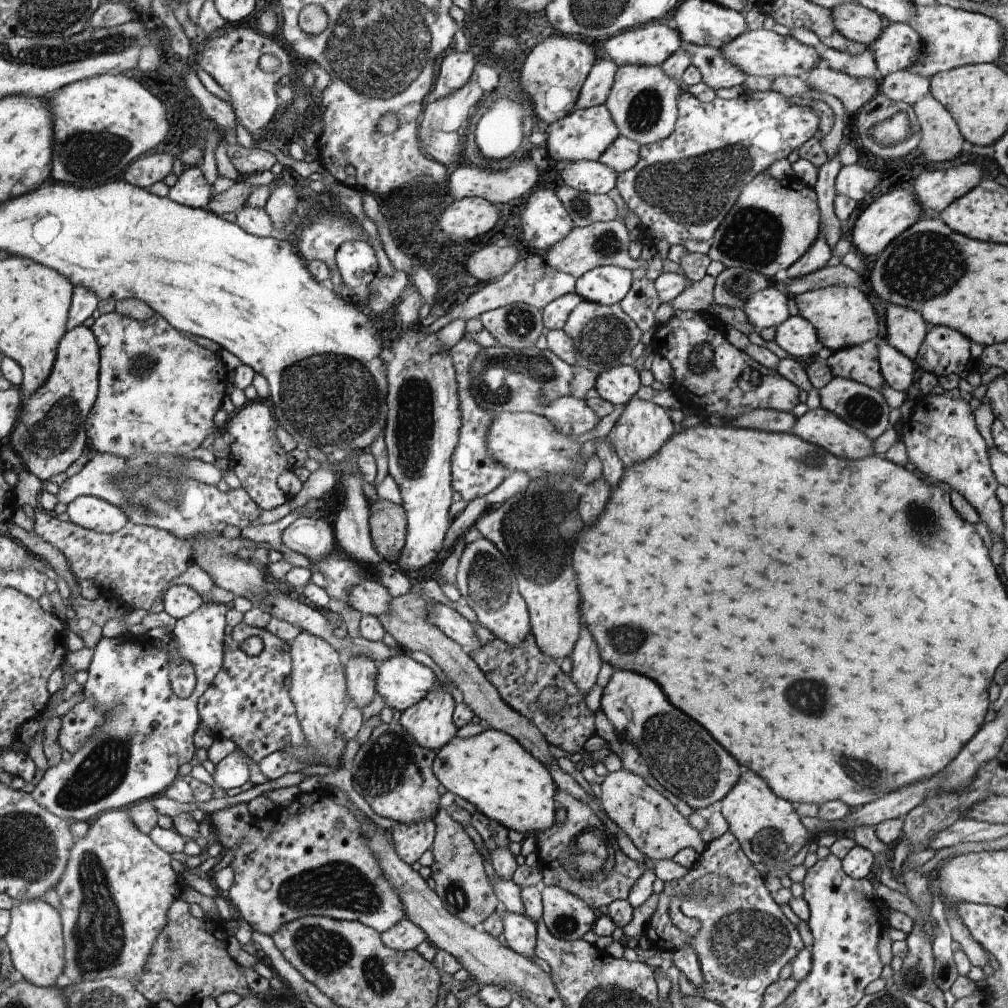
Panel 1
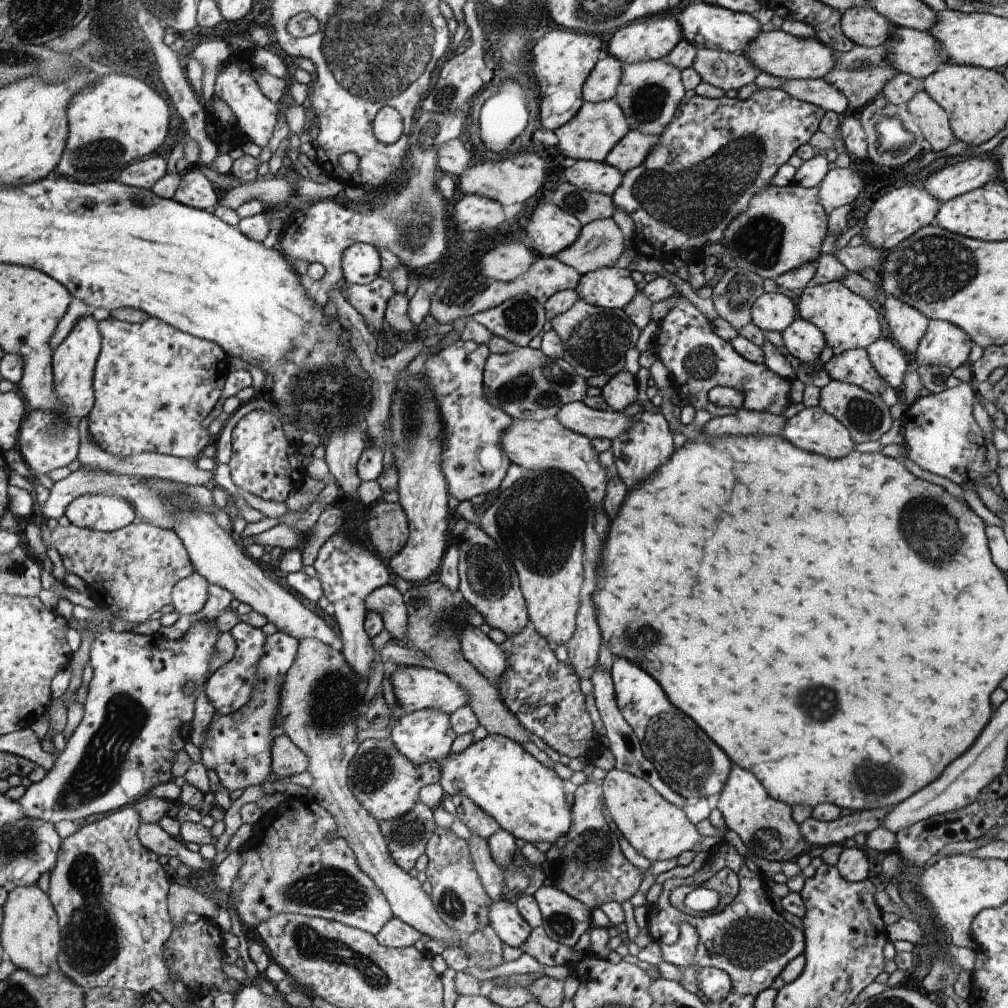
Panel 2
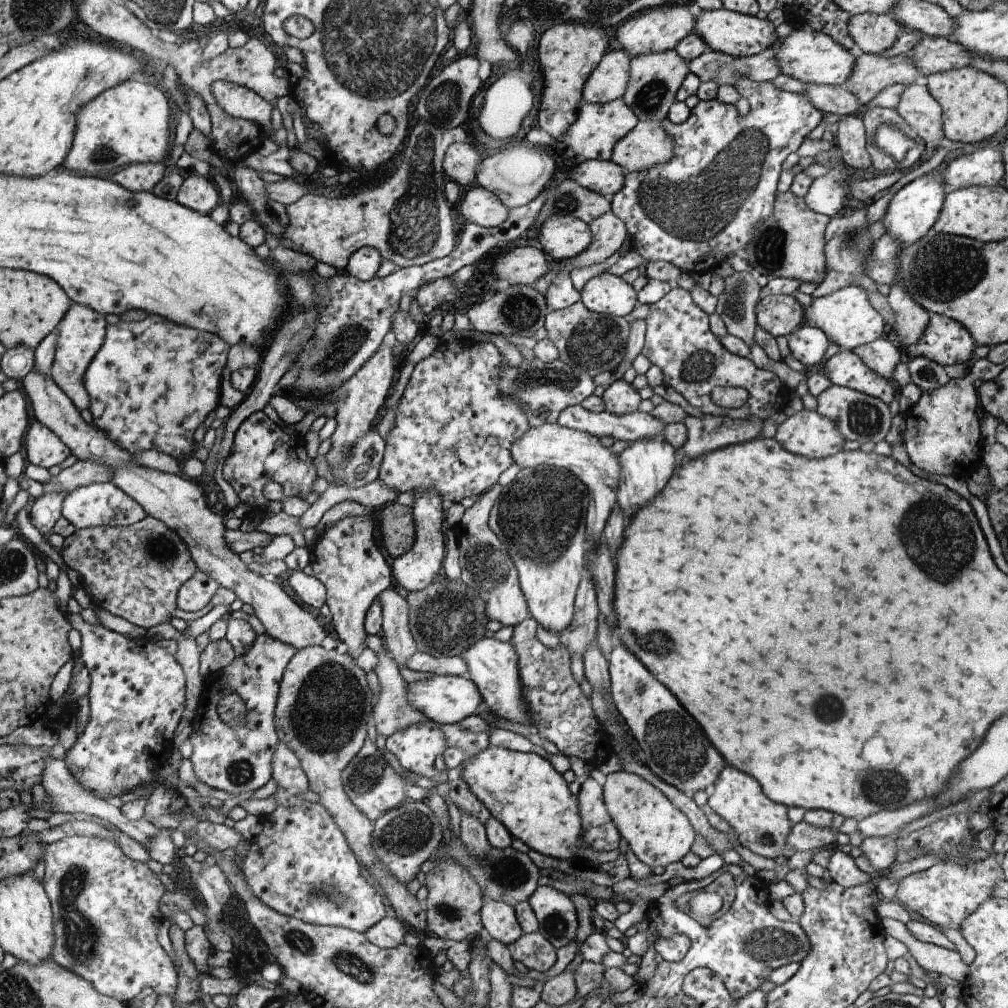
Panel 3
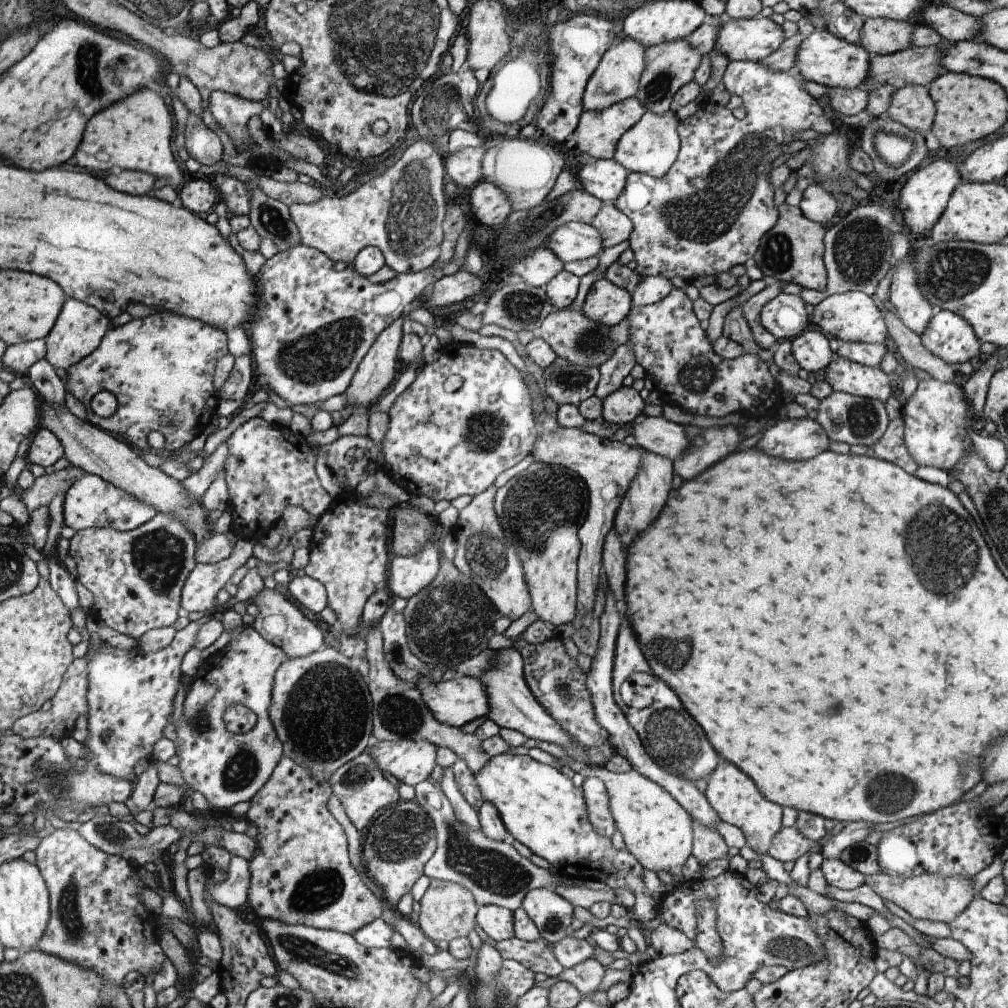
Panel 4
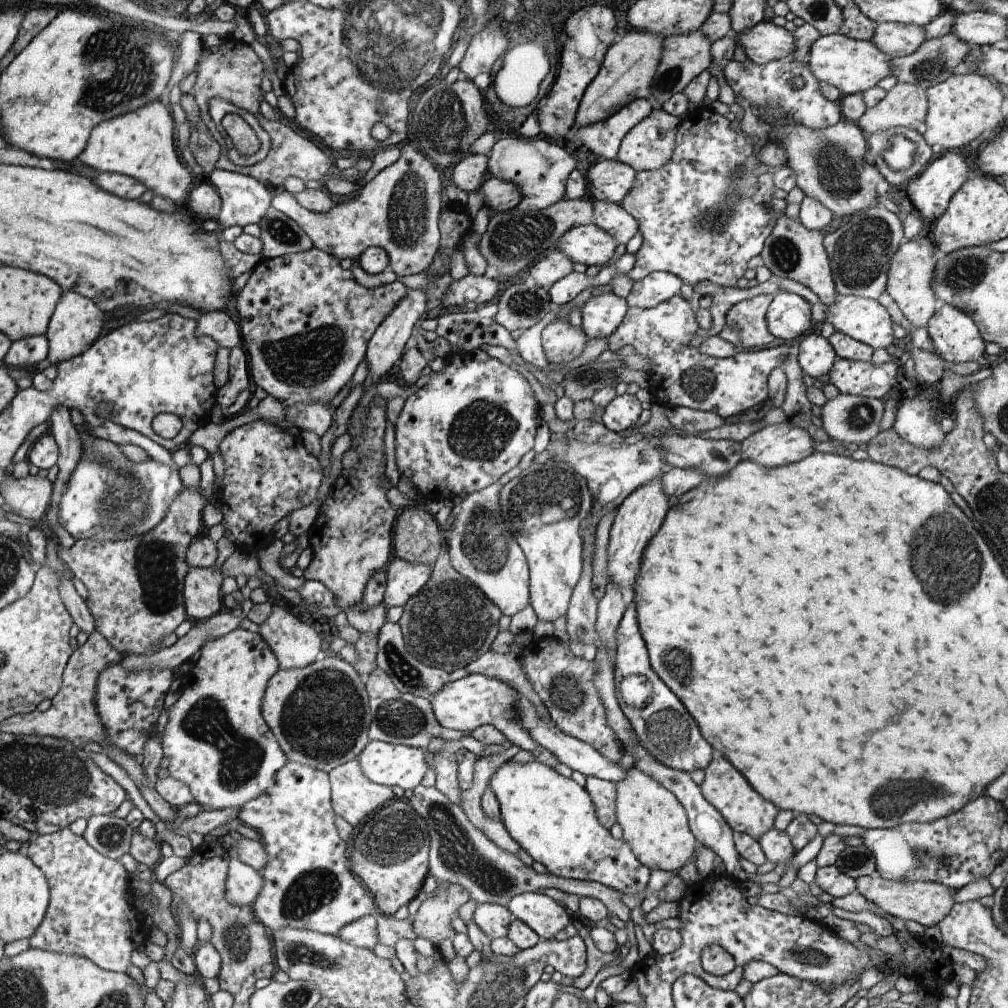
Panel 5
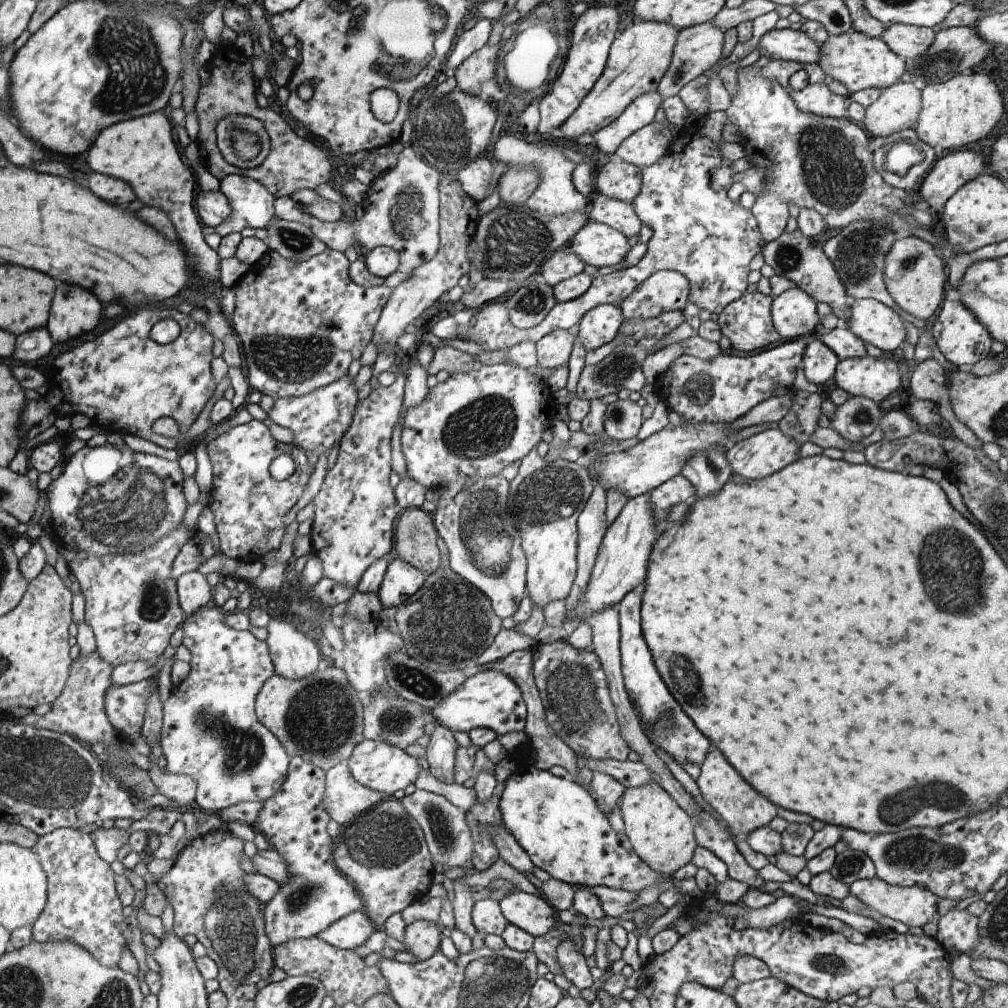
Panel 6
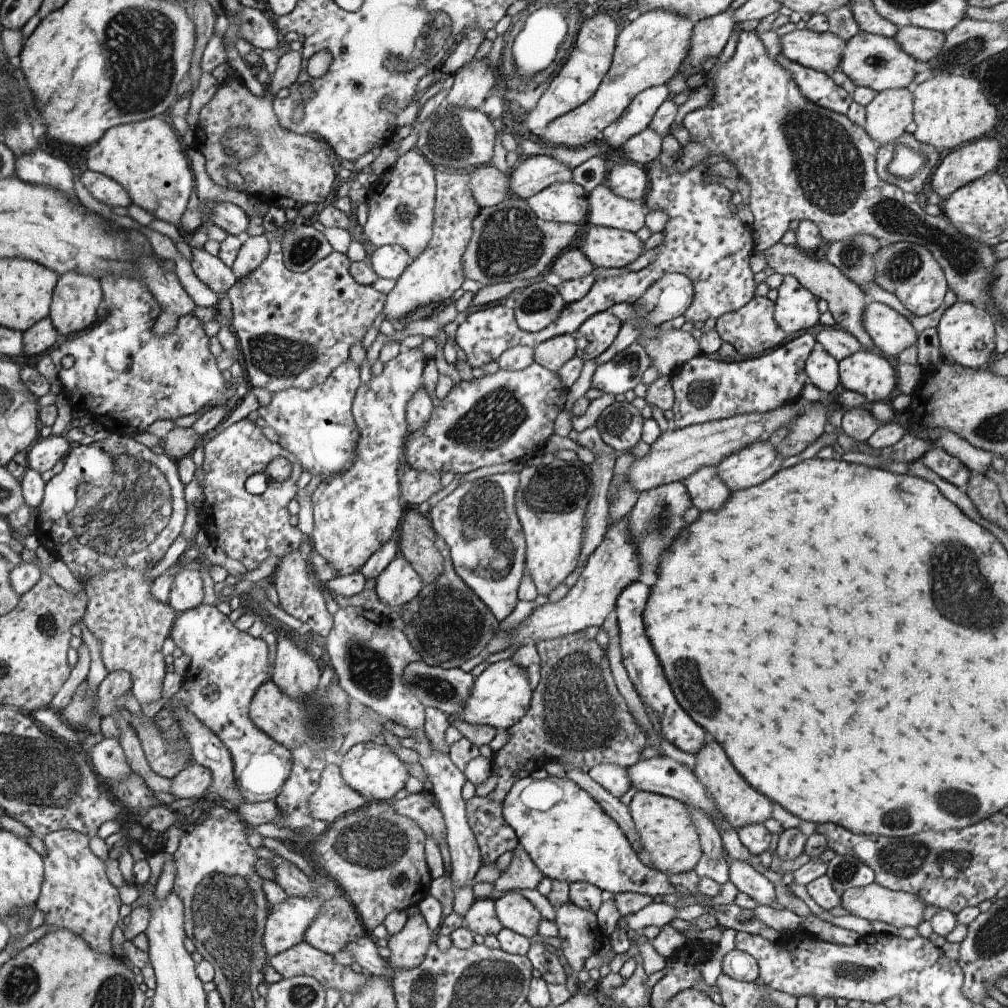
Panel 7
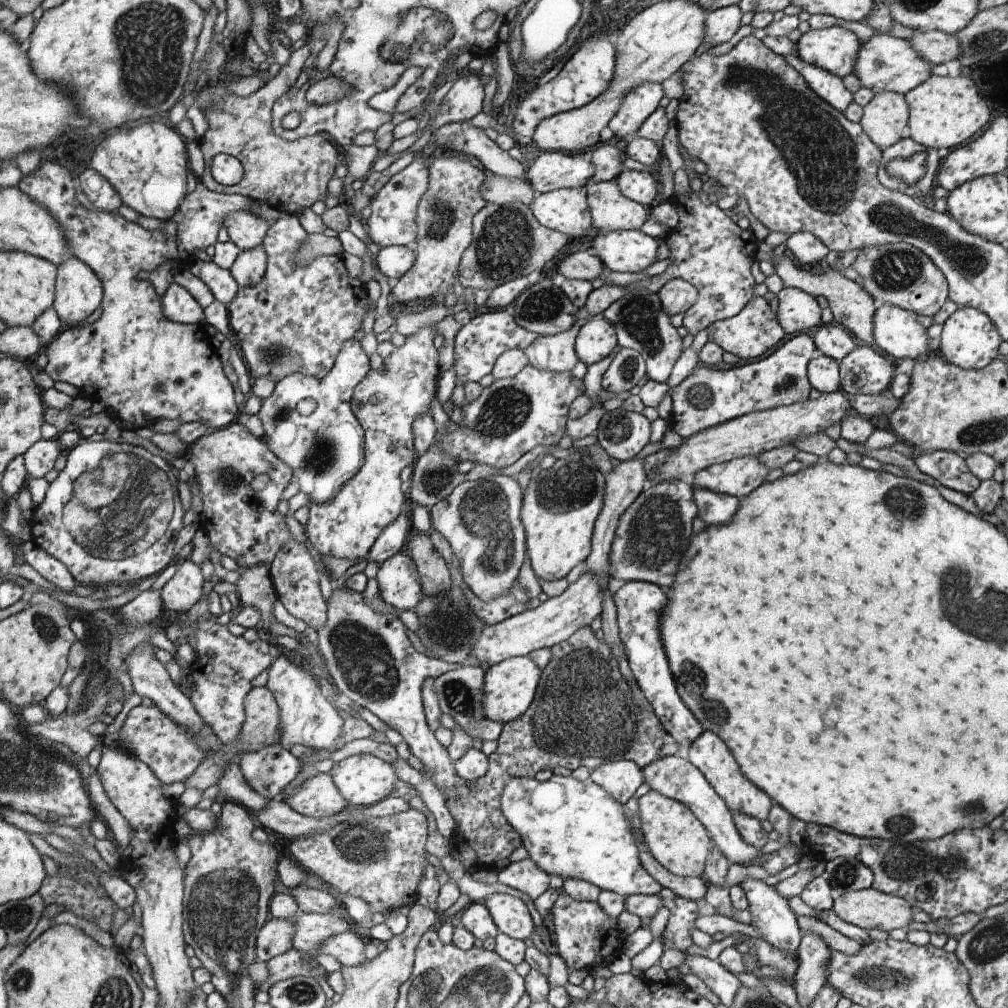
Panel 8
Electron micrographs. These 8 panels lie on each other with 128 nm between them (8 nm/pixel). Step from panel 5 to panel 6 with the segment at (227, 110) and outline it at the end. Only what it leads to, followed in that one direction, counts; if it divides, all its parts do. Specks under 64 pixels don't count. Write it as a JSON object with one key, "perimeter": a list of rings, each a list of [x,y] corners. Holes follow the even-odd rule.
{"perimeter":[[[231,114],[223,116],[216,123],[218,148],[220,149],[222,156],[226,159],[226,162],[234,165],[235,167],[240,167],[243,170],[251,170],[254,167],[260,166],[268,154],[266,154],[266,156],[258,156],[258,158],[255,156],[248,161],[236,156],[231,139],[231,130],[237,129],[238,127],[240,127],[242,130],[248,130],[248,132],[254,132],[254,134],[258,134],[258,137],[262,138],[262,140],[271,140],[271,138],[264,124],[262,124],[258,118],[254,118],[254,116]]]}

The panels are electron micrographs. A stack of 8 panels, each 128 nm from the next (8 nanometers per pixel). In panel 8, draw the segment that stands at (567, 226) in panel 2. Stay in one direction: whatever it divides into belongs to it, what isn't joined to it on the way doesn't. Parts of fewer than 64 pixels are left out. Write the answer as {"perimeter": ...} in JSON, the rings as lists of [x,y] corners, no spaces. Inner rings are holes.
{"perimeter":[[[639,230],[600,231],[596,236],[593,236],[590,251],[594,252],[604,266],[610,270],[640,272],[640,270],[644,270],[650,264],[658,261],[656,254],[658,254],[659,246],[657,239]]]}

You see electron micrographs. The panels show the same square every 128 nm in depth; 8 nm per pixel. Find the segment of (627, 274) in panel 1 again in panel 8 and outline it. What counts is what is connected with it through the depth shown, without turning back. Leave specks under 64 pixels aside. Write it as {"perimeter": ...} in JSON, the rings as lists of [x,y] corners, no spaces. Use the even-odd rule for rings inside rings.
{"perimeter":[[[604,315],[593,317],[579,330],[576,340],[577,357],[586,366],[608,357],[618,346],[616,327]]]}

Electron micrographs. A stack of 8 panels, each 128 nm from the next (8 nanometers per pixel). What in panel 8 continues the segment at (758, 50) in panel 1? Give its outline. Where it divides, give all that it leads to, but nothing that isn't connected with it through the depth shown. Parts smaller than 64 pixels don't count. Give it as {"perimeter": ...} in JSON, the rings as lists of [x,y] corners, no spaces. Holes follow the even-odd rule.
{"perimeter":[[[874,33],[861,44],[857,52],[857,60],[853,64],[852,74],[856,75],[862,87],[869,88],[875,93],[892,91],[905,95],[932,76],[931,67],[932,65],[915,51],[910,41],[890,34]]]}

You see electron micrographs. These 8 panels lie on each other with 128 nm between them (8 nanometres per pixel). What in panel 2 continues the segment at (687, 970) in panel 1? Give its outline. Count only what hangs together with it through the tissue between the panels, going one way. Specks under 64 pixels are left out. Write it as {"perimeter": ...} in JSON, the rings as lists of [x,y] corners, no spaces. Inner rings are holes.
{"perimeter":[[[682,923],[679,939],[674,945],[660,943],[663,960],[675,964],[681,970],[691,967],[695,964],[698,943],[698,931],[690,923]]]}

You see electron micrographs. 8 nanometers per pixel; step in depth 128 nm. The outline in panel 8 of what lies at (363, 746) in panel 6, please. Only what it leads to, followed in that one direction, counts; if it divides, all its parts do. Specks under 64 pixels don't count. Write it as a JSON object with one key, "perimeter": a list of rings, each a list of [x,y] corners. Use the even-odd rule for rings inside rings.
{"perimeter":[[[361,753],[335,762],[329,772],[345,799],[354,807],[369,807],[384,800],[396,782],[392,763]]]}

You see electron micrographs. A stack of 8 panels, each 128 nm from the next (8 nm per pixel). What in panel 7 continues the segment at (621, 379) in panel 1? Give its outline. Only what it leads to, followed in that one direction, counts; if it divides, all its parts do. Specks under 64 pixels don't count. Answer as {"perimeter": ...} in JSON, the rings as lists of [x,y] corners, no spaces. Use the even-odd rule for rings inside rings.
{"perimeter":[[[626,400],[614,401],[607,406],[596,422],[604,442],[617,454],[629,452],[640,440],[642,424],[642,414]]]}

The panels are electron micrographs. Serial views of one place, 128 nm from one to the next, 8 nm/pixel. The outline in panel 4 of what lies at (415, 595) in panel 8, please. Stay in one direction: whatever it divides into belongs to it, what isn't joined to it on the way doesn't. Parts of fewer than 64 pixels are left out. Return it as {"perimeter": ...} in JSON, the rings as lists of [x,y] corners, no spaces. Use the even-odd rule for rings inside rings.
{"perimeter":[[[433,542],[418,554],[407,557],[395,555],[387,582],[393,597],[409,599],[426,590],[437,577],[441,557],[440,543]]]}

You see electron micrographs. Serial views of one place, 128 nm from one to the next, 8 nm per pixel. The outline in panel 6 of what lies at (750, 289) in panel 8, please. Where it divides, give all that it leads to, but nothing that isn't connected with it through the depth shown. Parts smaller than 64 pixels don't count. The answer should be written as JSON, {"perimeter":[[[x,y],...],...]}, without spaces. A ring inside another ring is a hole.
{"perimeter":[[[696,121],[685,124],[685,131],[674,139],[665,156],[653,165],[641,169],[642,188],[640,194],[634,198],[632,205],[641,221],[646,222],[652,229],[653,235],[646,244],[647,251],[644,258],[641,258],[638,264],[611,274],[596,274],[593,284],[581,297],[568,302],[557,303],[545,320],[532,329],[524,330],[512,326],[504,304],[490,303],[481,310],[475,310],[475,315],[470,320],[470,330],[468,330],[467,336],[461,340],[476,342],[483,351],[512,348],[519,342],[528,339],[537,343],[542,337],[552,333],[553,330],[573,330],[572,326],[595,306],[606,303],[616,305],[618,302],[624,301],[626,297],[630,296],[630,293],[636,292],[638,285],[644,283],[654,273],[664,269],[678,271],[688,279],[691,284],[689,300],[694,302],[696,308],[704,308],[711,313],[720,314],[722,310],[740,298],[740,294],[744,294],[744,290],[748,286],[748,274],[751,271],[748,264],[762,248],[765,248],[764,239],[760,236],[760,226],[753,211],[742,207],[740,201],[735,202],[728,198],[727,191],[733,183],[733,172],[730,169],[732,162],[720,155],[720,146],[724,142],[722,138],[717,143],[701,135],[700,129],[703,126],[703,123]]]}

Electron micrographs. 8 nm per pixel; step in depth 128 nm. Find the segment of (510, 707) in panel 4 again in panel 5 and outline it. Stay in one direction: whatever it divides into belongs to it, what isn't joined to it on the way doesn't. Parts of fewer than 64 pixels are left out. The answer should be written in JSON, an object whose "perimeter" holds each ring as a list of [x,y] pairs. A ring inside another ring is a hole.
{"perimeter":[[[521,696],[521,700],[519,701],[519,709],[521,710],[521,719],[525,724],[525,728],[529,731],[533,740],[536,741],[538,745],[543,746],[553,753],[560,763],[565,764],[573,771],[584,774],[584,776],[597,777],[605,779],[606,781],[614,781],[615,783],[626,776],[628,770],[623,769],[618,764],[614,764],[614,762],[610,762],[610,760],[606,760],[606,758],[590,746],[590,744],[586,744],[586,742],[582,742],[579,739],[576,740],[576,738],[564,734],[560,728],[554,726],[551,720],[542,720],[542,718],[538,716],[536,706],[532,706],[524,696]]]}

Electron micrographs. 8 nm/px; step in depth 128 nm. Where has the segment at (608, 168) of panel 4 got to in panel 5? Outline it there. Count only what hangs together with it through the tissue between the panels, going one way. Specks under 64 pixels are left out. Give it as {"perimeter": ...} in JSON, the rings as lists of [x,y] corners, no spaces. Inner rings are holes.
{"perimeter":[[[617,159],[600,160],[586,173],[588,195],[595,200],[621,203],[637,182],[637,171]]]}

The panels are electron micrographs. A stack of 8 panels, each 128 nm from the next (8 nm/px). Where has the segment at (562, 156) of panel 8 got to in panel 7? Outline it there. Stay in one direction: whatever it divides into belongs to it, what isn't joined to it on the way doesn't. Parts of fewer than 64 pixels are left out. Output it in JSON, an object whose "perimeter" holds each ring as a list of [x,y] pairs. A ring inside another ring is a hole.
{"perimeter":[[[546,155],[522,157],[508,174],[509,196],[528,200],[547,186],[572,181],[569,166]]]}

